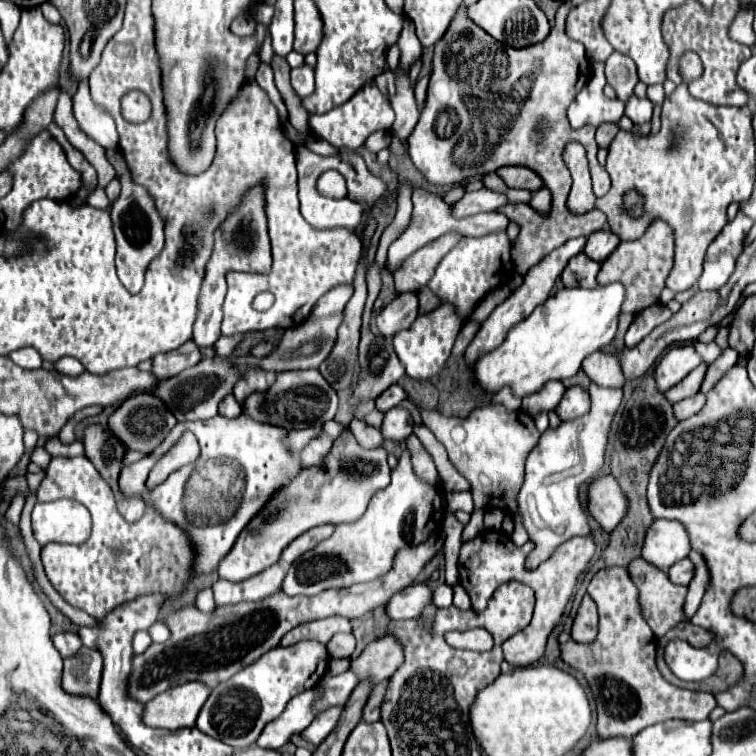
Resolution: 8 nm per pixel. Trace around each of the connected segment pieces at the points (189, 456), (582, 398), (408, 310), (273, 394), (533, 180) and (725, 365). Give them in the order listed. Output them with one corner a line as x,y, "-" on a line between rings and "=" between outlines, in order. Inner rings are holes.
185,432
177,444
173,444
173,450
169,450
169,454
165,454
165,458
161,458
161,462
157,462
153,466
153,472
149,474
149,480
147,480
147,486
149,488
155,488
157,484
161,484
173,470
189,464
189,462
195,462
199,454
199,444
197,444
197,438
193,438
191,432
=
579,386
567,388
561,402
555,406
555,414
561,420
573,420
589,412
589,394
=
403,292
403,294
397,294
385,306
385,310
377,316
377,328
381,330
381,334
387,340
391,340
397,330
409,328
417,316
419,316
417,294
415,292
=
293,370
277,374
275,384
267,394
255,392
245,402
245,414
257,422
281,426
287,430
323,426
327,420
333,420
337,410
337,392
325,382
319,370
-
299,406
299,408
297,408
-
299,420
299,422
297,422
=
505,166
497,170
497,176
509,186
509,188
525,188
525,190
539,190
543,186
541,178
529,170
529,168
521,168
521,166
=
725,348
725,350
721,350
721,356
719,356
715,362
711,362
711,364
707,366
705,384
701,384
703,394
707,394
707,390
717,382
717,378
721,378
733,364
737,364
737,358
739,358
737,350
733,350
733,348

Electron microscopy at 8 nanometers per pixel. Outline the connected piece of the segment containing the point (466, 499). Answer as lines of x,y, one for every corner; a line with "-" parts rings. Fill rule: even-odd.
443,492
443,500
447,512
455,512
455,510
463,510
469,514
473,512
473,498
469,492

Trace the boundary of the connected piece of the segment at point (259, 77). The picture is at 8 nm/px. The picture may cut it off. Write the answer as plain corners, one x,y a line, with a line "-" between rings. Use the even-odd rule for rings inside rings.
261,62
261,64
259,64
259,68
257,68
257,74
255,74
255,80
257,80
257,84
259,84
263,90
267,90
269,98
273,100
273,104
275,104
275,106
277,106
277,110
279,110
281,120
285,120
285,118
287,118
287,108
285,108
285,104
283,104
283,98
281,98
279,90
275,88
271,66
269,66
269,64
265,64
265,62

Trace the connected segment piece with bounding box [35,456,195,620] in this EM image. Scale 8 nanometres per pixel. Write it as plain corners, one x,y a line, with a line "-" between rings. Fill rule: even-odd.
57,456
57,458
53,458
49,468
47,468
47,474
45,474
43,482
39,484
39,488
35,492
35,498
37,498
37,502
71,498
71,500
77,500
83,506
87,506
87,510
91,512
93,532
91,532
87,542
83,542
79,546
55,544
53,542
53,544
43,546
43,550
41,550
41,560
43,560
49,582
75,608
81,608
89,616
101,620
105,614
109,614
119,604
129,602
129,600
133,600
141,594
163,592
163,594
169,594
169,596
177,596
185,590
183,582
189,578
193,556
195,556
193,548
191,548
191,542
185,536
185,532
181,532
181,528
173,526
165,518
161,520
161,514
155,512
153,508
147,508
145,516
139,522
133,522
133,524
125,522
115,508
115,498
113,498
113,492
111,492
109,484
97,474
95,466
89,462
87,456
73,456
73,458

